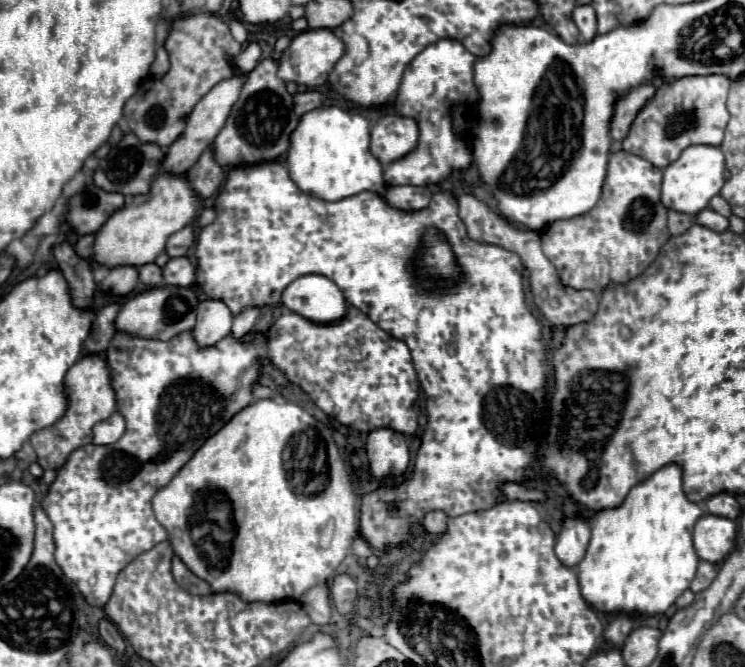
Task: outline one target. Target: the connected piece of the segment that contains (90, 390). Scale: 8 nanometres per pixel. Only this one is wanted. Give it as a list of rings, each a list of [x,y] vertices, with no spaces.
[[[83,355],[67,371],[63,385],[65,385],[65,395],[69,399],[69,407],[65,415],[51,427],[39,429],[37,433],[31,435],[31,445],[37,451],[37,463],[43,469],[59,469],[75,449],[91,443],[93,425],[97,425],[97,421],[109,419],[117,411],[117,401],[109,385],[109,369],[103,355]]]

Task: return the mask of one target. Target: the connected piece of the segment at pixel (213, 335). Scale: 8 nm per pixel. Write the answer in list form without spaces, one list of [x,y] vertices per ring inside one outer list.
[[[207,299],[197,307],[197,325],[193,327],[193,337],[203,349],[213,347],[231,333],[231,323],[233,315],[227,305],[215,299]]]

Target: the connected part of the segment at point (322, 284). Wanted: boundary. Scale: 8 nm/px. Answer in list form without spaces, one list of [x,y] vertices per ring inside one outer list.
[[[303,275],[283,291],[283,305],[307,321],[335,323],[347,313],[347,301],[335,283],[323,275]]]

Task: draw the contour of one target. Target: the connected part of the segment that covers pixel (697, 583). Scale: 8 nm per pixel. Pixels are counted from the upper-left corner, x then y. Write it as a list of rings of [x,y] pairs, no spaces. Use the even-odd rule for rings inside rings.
[[[701,559],[701,561],[699,561],[697,575],[695,575],[693,583],[691,583],[691,591],[693,591],[693,593],[699,593],[701,589],[707,589],[707,587],[713,583],[713,577],[715,577],[715,575],[717,575],[715,563]]]

